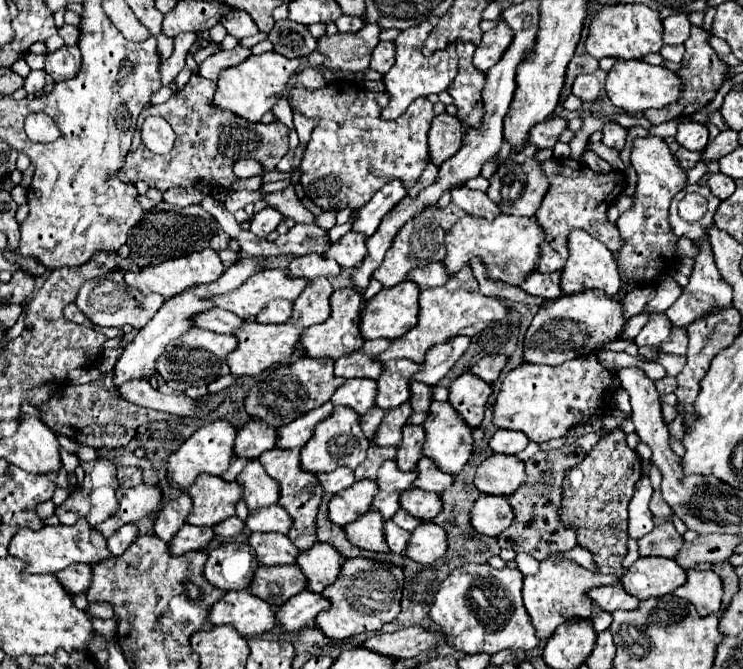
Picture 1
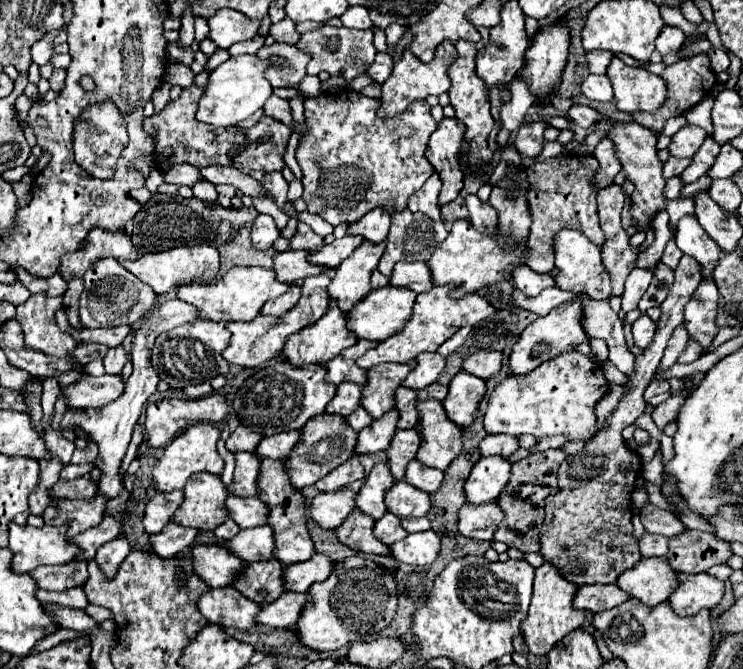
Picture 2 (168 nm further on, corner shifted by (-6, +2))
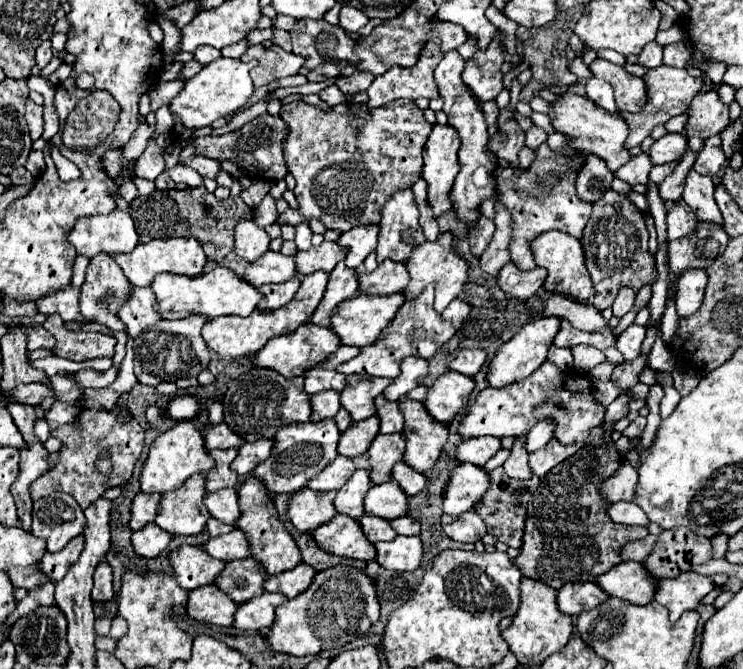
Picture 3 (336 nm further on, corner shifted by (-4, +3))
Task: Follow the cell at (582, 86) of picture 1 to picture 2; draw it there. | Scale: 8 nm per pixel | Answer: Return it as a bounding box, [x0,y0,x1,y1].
[581,75,613,101]

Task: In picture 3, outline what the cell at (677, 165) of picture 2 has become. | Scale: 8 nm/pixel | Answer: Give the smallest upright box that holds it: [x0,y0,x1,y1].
[649,162,677,184]

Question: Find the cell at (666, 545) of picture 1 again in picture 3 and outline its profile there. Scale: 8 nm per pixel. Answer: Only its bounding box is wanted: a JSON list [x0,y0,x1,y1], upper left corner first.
[623,534,657,562]

